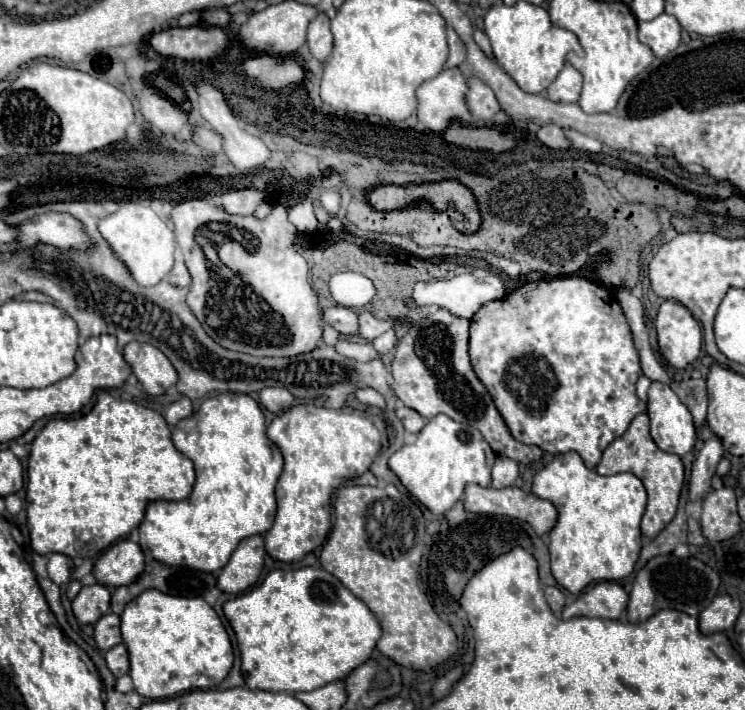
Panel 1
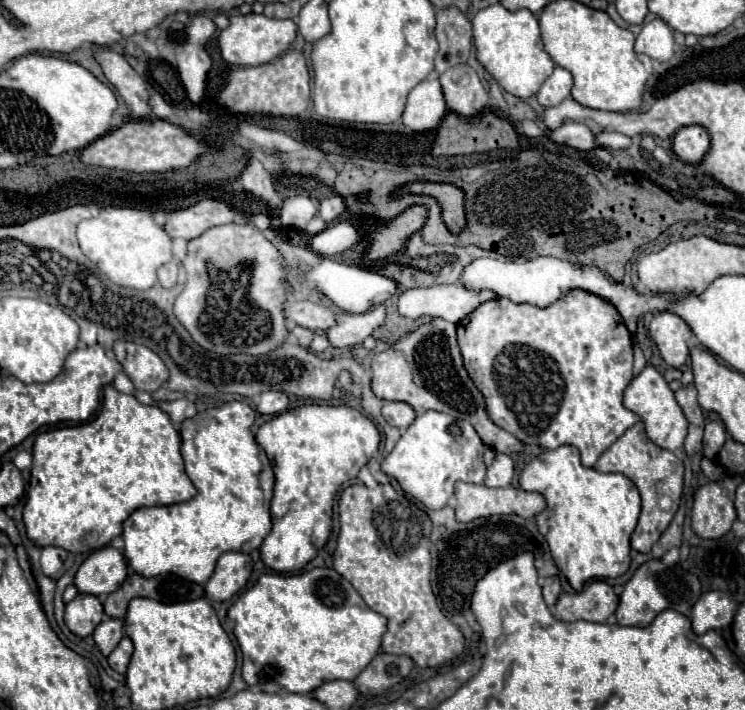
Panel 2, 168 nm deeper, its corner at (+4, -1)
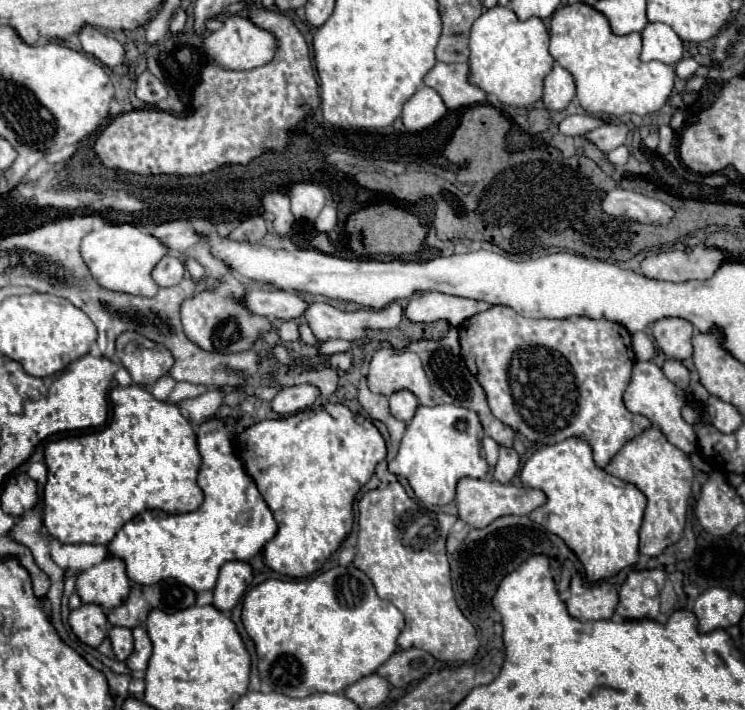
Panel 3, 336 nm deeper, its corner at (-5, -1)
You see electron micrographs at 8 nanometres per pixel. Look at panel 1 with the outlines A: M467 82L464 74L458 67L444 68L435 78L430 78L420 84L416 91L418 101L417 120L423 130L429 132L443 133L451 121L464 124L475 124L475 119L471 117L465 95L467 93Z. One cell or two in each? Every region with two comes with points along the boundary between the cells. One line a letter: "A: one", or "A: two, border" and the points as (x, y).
A: one

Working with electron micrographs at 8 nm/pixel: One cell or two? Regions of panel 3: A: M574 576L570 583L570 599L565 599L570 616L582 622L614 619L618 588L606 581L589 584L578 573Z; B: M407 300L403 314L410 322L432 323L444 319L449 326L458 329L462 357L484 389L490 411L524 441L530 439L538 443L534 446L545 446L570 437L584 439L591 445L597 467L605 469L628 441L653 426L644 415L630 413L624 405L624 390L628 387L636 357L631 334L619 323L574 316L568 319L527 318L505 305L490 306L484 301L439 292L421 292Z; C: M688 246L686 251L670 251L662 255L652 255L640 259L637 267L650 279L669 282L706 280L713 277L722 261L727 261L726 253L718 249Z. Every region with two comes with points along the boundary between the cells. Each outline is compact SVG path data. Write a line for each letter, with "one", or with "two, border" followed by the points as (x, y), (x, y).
A: one
B: two, border (490, 307), (465, 318), (456, 327)
C: one

